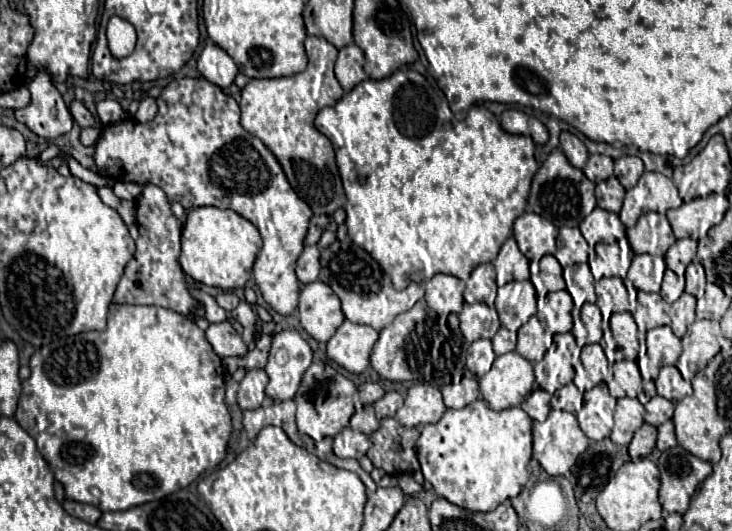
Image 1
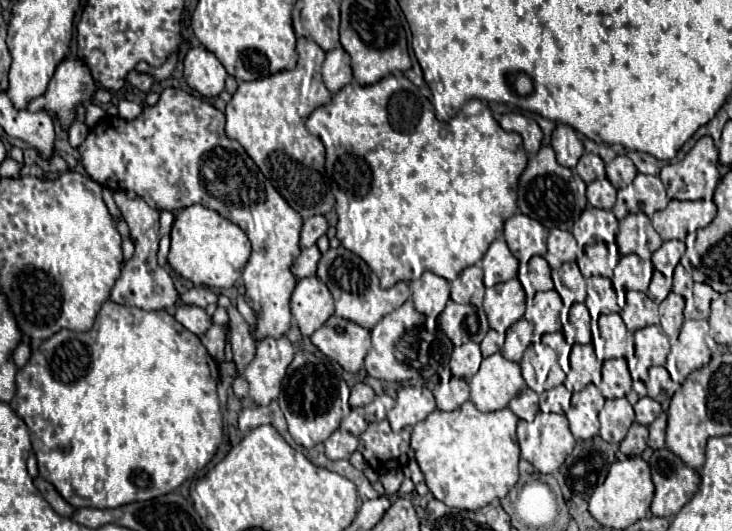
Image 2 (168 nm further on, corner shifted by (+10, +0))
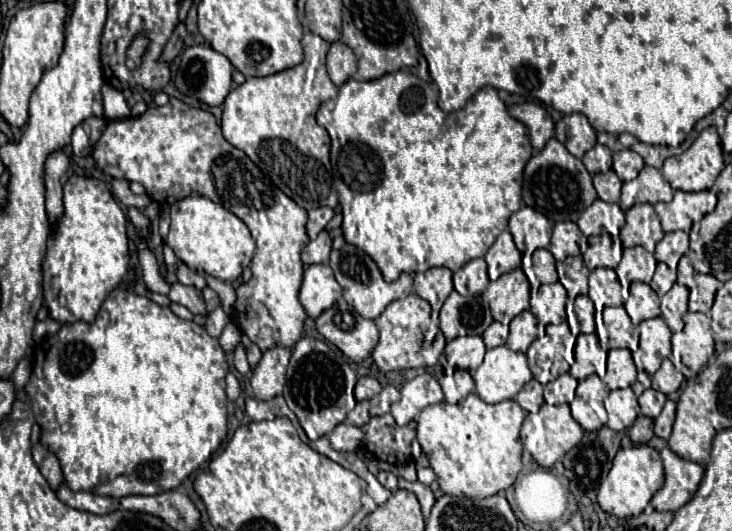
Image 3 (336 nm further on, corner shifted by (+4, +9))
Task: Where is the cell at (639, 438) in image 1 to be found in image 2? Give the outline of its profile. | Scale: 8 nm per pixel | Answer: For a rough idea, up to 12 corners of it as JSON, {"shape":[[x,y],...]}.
{"shape":[[633,424],[621,442],[625,456],[647,448],[647,426]]}

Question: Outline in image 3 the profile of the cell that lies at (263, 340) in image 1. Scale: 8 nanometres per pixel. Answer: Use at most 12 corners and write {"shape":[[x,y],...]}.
{"shape":[[245,335],[241,343],[247,349],[247,361],[251,371],[259,363],[261,351]]}

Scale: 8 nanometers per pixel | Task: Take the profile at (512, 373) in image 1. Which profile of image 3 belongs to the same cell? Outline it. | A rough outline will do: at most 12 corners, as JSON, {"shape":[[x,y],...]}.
{"shape":[[499,345],[473,375],[485,403],[533,379],[527,355]]}

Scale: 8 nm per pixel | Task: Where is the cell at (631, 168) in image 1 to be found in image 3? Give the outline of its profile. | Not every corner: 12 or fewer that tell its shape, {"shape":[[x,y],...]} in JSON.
{"shape":[[633,149],[613,153],[613,169],[621,181],[635,179],[643,157]]}

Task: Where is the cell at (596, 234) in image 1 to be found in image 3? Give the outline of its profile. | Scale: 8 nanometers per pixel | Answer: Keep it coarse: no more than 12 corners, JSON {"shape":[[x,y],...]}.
{"shape":[[597,199],[577,221],[581,233],[617,237],[623,215]]}

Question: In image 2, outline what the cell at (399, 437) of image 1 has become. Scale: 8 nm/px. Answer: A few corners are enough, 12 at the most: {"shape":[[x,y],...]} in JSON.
{"shape":[[369,423],[359,452],[379,474],[407,466],[411,430]]}

